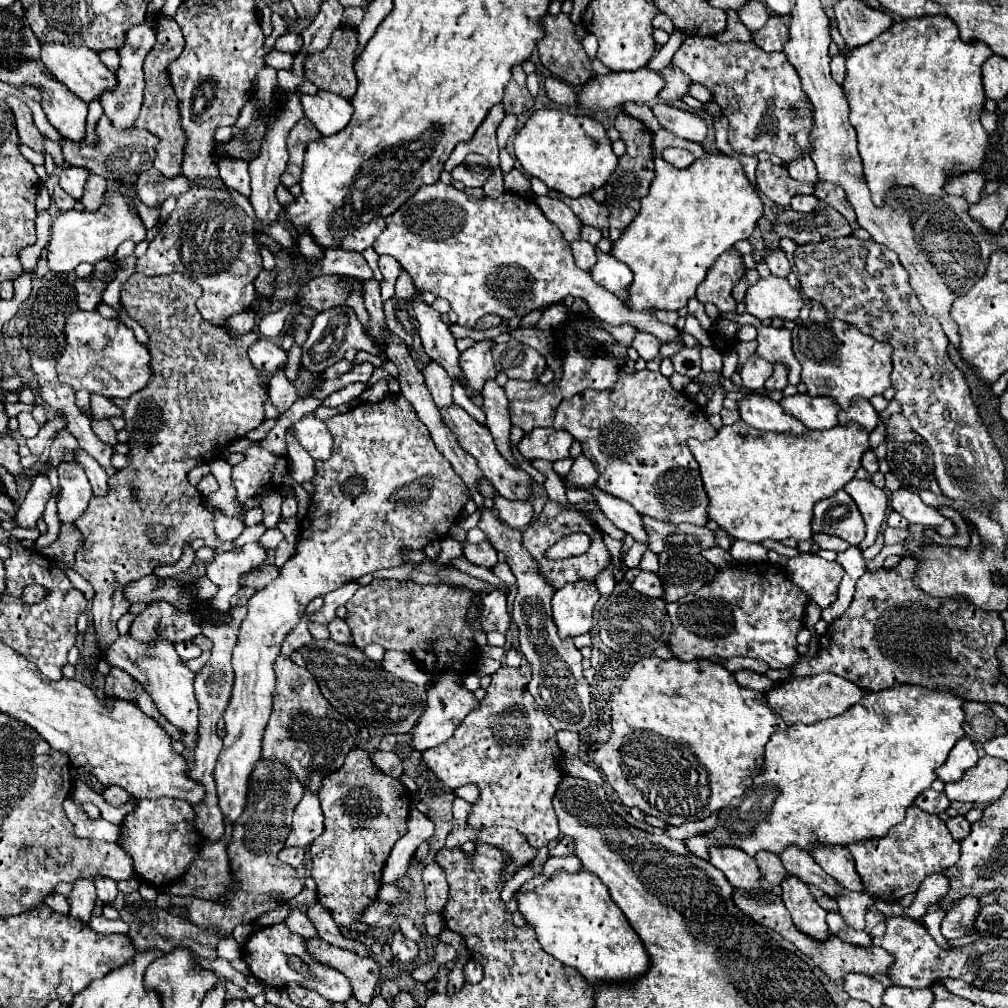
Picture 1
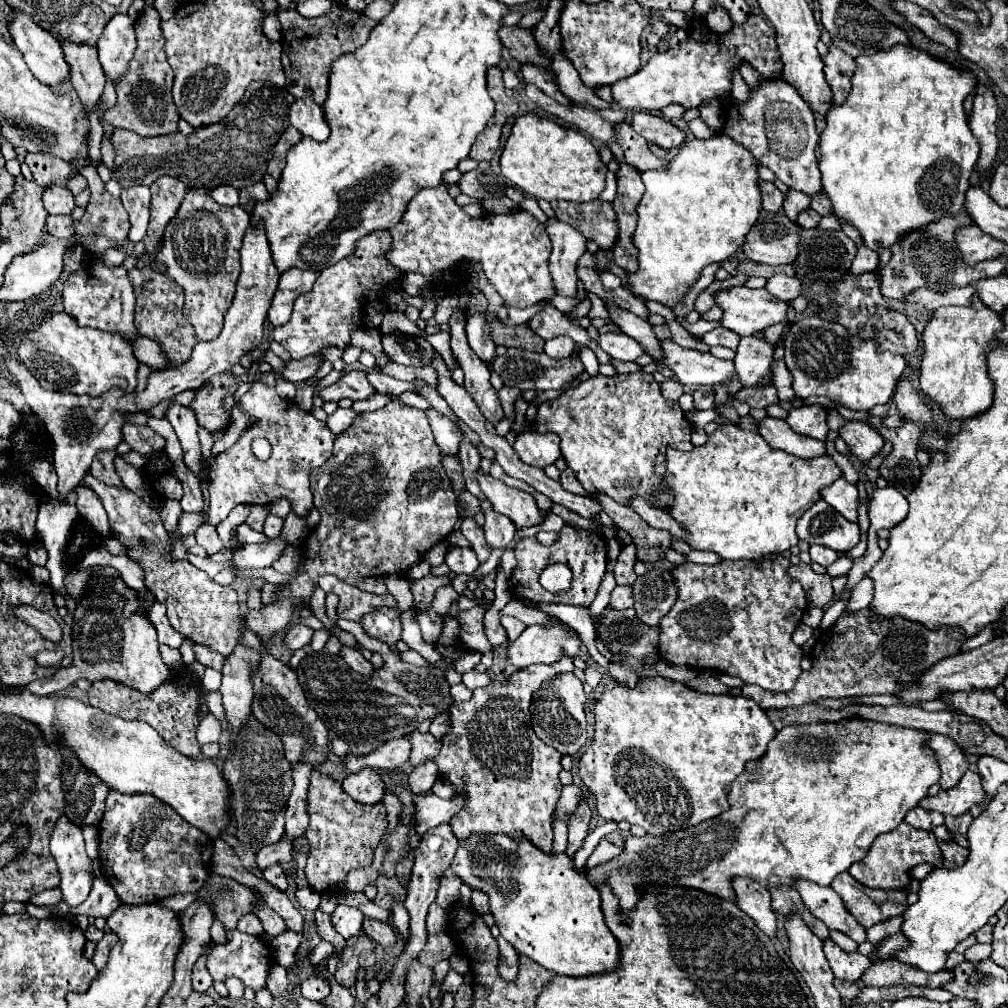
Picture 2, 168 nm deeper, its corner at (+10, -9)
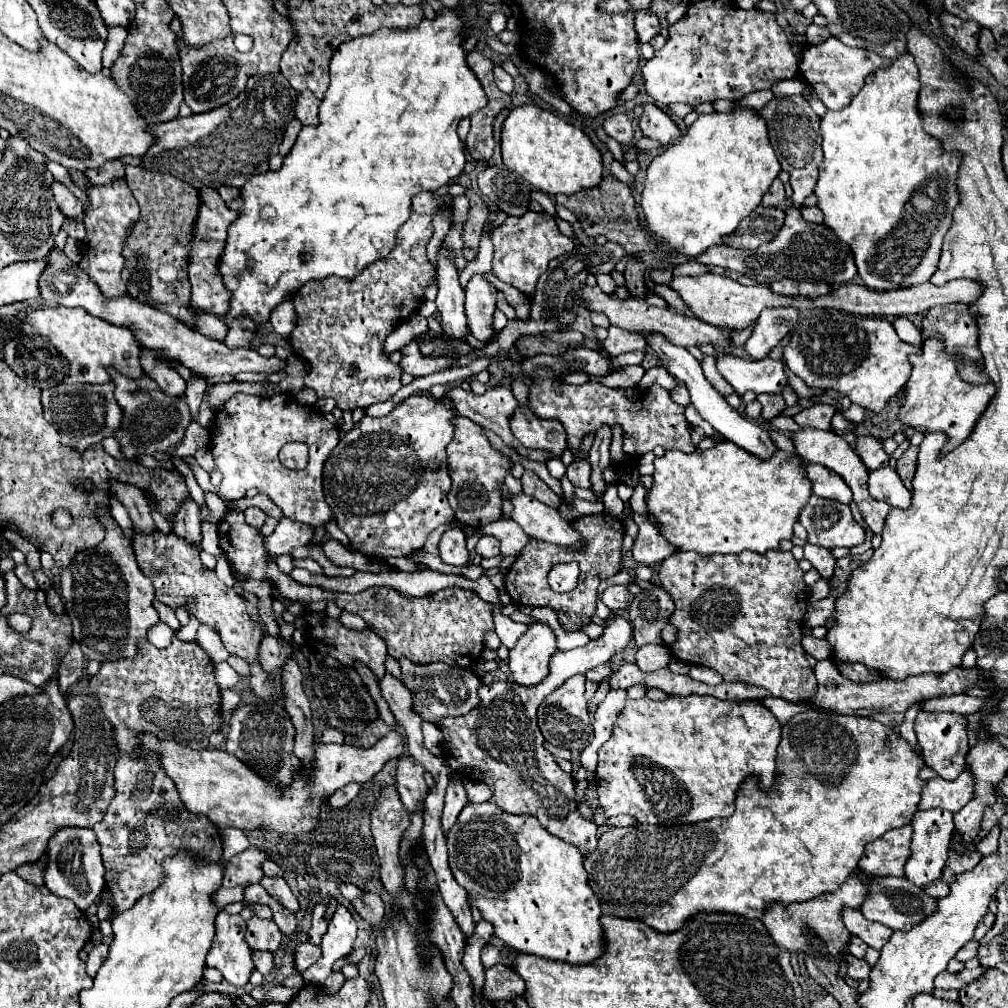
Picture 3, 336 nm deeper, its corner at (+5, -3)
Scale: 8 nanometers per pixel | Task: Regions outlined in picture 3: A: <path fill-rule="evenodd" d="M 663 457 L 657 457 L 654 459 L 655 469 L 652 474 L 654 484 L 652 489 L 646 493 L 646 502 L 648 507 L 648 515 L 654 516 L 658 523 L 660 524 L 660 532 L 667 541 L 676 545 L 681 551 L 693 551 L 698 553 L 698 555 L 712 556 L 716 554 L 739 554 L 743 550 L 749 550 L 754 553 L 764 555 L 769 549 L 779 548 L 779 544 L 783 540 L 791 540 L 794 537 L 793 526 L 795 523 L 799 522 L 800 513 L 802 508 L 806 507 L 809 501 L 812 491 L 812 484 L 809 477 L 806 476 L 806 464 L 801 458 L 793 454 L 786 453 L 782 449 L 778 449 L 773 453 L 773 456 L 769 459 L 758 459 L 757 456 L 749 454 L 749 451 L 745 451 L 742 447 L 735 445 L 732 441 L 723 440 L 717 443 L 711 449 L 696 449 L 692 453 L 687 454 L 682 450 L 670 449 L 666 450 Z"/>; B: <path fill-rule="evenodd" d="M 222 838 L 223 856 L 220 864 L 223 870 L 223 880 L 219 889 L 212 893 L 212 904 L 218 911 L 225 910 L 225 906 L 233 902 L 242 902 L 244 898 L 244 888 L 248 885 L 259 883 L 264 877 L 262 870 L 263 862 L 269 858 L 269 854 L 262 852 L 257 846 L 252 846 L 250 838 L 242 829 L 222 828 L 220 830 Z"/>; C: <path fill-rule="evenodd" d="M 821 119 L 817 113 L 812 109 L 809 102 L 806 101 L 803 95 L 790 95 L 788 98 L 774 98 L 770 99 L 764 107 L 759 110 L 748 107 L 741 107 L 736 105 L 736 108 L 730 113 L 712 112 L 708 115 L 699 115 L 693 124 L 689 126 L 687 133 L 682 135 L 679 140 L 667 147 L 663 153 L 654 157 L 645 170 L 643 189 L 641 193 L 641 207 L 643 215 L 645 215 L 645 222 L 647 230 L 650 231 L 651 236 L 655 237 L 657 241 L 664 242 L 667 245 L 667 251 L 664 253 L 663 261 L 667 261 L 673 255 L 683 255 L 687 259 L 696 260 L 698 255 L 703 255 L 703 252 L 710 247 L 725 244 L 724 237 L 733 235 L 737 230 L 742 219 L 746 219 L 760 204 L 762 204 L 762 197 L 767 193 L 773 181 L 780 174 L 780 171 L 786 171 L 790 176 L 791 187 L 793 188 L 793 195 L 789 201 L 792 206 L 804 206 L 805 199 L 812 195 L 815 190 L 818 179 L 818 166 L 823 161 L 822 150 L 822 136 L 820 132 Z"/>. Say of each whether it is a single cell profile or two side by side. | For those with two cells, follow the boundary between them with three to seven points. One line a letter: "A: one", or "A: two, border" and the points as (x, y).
A: one
B: two, border (251, 846), (249, 845), (235, 854), (223, 868)
C: two, border (756, 110), (756, 113), (766, 125), (769, 144), (774, 150), (781, 169)

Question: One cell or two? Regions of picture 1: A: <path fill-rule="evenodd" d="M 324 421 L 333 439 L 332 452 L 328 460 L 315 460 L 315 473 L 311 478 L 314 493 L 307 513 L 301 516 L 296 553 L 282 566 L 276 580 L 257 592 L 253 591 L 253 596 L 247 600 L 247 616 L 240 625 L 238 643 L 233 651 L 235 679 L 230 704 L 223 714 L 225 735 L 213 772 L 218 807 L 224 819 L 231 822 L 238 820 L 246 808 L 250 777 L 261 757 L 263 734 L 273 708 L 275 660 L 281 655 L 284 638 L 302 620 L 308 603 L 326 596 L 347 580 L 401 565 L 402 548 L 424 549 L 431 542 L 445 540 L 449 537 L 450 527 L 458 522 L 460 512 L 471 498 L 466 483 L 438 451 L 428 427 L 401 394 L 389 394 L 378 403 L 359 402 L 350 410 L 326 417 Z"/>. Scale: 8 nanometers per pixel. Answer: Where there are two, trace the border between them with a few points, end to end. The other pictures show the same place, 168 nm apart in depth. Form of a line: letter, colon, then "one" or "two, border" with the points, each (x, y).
A: one

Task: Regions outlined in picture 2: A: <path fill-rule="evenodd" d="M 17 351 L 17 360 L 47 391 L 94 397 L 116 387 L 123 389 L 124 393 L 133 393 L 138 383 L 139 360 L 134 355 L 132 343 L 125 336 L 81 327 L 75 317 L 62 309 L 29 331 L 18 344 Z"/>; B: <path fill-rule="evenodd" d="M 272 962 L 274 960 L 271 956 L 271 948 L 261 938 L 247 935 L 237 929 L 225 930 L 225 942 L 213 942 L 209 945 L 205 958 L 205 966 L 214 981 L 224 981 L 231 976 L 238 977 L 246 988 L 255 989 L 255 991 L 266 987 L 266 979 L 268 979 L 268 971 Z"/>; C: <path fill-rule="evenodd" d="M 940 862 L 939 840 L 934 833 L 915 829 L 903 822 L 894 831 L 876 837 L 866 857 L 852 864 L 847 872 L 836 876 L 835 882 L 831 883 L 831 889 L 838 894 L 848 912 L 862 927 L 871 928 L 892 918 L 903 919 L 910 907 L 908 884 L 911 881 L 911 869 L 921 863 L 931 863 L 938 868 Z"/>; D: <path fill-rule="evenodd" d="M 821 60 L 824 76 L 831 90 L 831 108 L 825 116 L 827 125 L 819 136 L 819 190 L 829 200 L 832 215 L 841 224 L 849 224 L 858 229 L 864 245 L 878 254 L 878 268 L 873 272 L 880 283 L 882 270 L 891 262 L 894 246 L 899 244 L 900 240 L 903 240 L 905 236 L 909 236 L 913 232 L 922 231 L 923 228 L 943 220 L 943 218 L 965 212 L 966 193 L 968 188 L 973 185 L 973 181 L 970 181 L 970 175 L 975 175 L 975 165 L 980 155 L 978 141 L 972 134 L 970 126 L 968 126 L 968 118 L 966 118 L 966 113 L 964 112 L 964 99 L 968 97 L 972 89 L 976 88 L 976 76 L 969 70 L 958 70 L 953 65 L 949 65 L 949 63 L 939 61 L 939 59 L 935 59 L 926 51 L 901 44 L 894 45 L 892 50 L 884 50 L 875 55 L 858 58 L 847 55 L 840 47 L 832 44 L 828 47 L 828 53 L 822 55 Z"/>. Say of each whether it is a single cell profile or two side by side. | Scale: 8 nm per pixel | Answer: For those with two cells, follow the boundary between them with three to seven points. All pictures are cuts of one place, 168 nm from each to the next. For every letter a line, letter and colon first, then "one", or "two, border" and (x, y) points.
A: one
B: one
C: two, border (846, 872), (864, 885), (872, 888), (907, 888)
D: two, border (855, 58), (856, 65), (850, 79), (849, 93), (843, 103), (831, 106)

